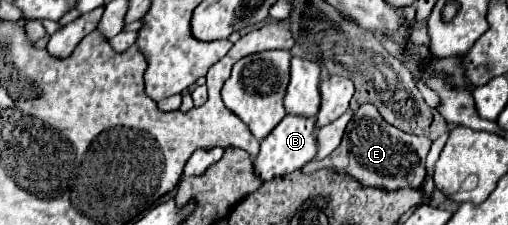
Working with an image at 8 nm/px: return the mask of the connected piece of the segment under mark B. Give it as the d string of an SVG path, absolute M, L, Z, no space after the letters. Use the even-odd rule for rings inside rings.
M286 115L280 121L280 125L274 129L274 133L270 133L270 137L264 137L260 141L260 153L252 161L256 177L266 183L270 179L276 179L276 177L288 175L296 169L302 169L308 161L312 161L314 155L316 155L316 127L314 127L314 121L316 121L314 117L306 119L306 117Z

